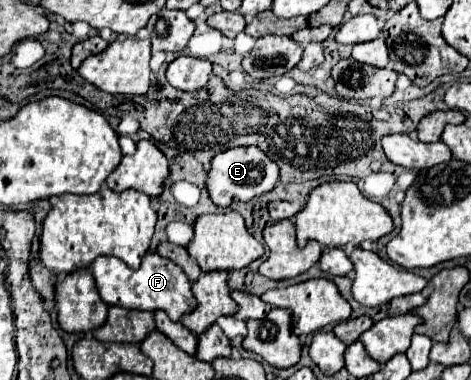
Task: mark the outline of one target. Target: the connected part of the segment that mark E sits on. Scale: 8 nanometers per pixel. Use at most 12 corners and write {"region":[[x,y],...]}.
{"region":[[259,146],[211,158],[217,206],[273,190],[277,164]]}

